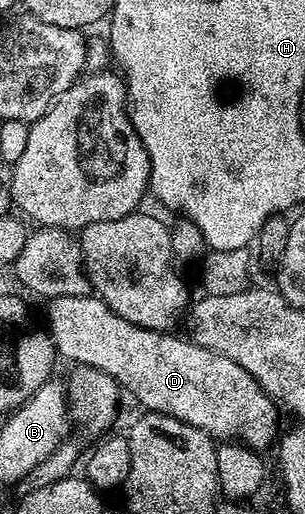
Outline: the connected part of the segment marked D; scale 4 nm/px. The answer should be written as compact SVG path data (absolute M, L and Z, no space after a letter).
M57 294L49 304L49 324L47 331L53 339L53 346L58 357L63 361L70 360L81 368L93 368L104 376L110 376L114 385L126 388L139 403L142 409L159 414L168 414L203 430L217 442L236 442L248 448L265 450L278 439L277 428L278 405L267 393L239 366L239 362L231 362L223 354L215 354L215 350L207 350L193 343L188 338L173 336L172 331L156 332L127 322L127 318L119 318L115 310L111 310L101 297L96 294L78 296L76 294Z

